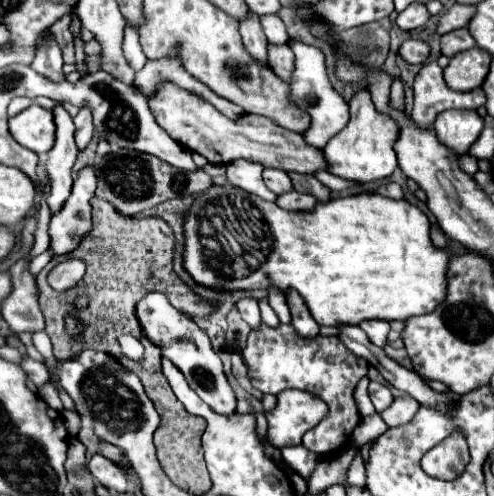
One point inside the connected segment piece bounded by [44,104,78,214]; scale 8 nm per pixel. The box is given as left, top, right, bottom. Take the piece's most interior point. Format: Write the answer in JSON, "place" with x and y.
{"place":[59,162]}

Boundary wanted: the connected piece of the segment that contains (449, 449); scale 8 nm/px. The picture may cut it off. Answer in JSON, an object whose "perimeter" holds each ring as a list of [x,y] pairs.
{"perimeter":[[[452,434],[422,456],[422,468],[434,478],[452,480],[464,472],[468,458],[468,444],[464,436]]]}

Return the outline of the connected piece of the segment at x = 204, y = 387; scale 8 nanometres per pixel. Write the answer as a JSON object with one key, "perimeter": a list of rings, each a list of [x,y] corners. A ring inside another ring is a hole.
{"perimeter":[[[150,292],[146,294],[142,300],[138,300],[136,304],[136,316],[138,322],[142,326],[142,334],[146,334],[146,338],[156,344],[162,352],[164,358],[172,360],[174,366],[184,374],[184,378],[188,380],[188,386],[218,414],[234,414],[234,406],[236,406],[236,396],[224,376],[222,370],[222,362],[218,358],[218,354],[212,350],[210,338],[208,334],[186,314],[178,312],[166,296],[158,294],[158,292]]]}

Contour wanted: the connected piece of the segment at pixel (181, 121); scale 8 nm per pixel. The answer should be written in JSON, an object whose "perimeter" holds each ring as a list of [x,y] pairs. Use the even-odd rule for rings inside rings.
{"perimeter":[[[174,82],[158,84],[158,94],[148,100],[150,110],[156,122],[168,132],[172,140],[186,146],[186,150],[204,156],[210,162],[210,156],[216,156],[222,164],[230,164],[232,160],[244,158],[250,162],[260,162],[266,168],[282,168],[286,172],[294,170],[300,174],[314,174],[316,170],[324,170],[326,162],[322,158],[322,150],[308,146],[298,132],[290,132],[278,124],[274,124],[266,116],[244,114],[236,122],[222,116],[208,100],[194,92],[180,90]]]}

